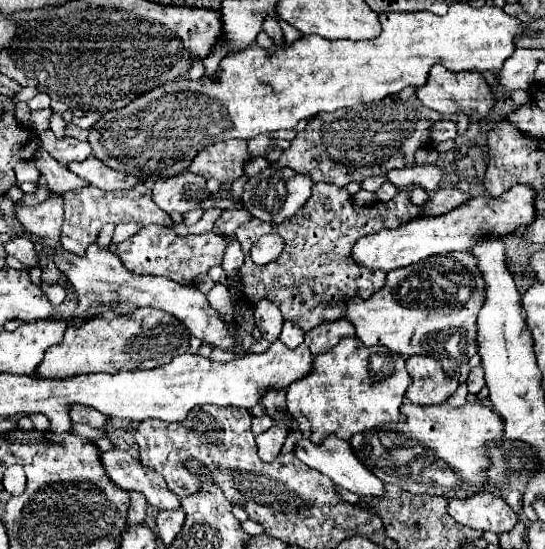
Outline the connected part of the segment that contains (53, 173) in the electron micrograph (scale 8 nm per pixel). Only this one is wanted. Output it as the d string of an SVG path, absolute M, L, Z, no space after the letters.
M40 150L34 156L34 162L38 166L38 170L42 172L46 184L50 190L62 194L66 190L76 190L76 188L84 188L88 186L86 180L82 180L80 176L76 176L74 172L70 172L66 166L58 164L46 150Z

